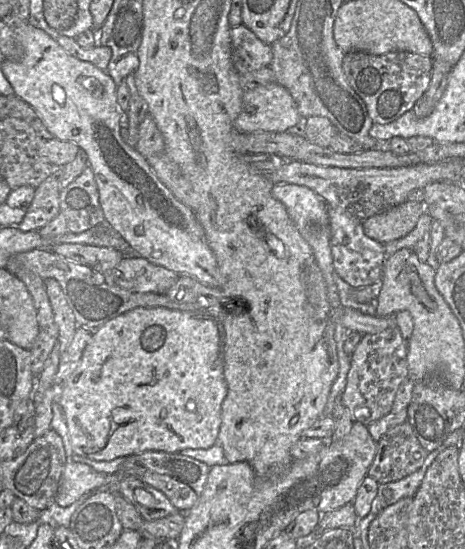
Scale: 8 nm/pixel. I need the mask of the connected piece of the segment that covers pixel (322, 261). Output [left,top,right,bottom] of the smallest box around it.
[272,183,341,308]

